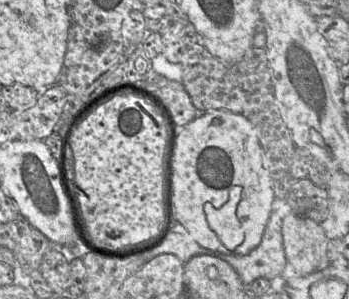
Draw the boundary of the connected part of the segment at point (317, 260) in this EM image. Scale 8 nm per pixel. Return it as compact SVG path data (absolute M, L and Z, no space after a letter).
M289 213L282 219L285 257L298 276L306 276L330 265L326 256L328 238L322 225Z

